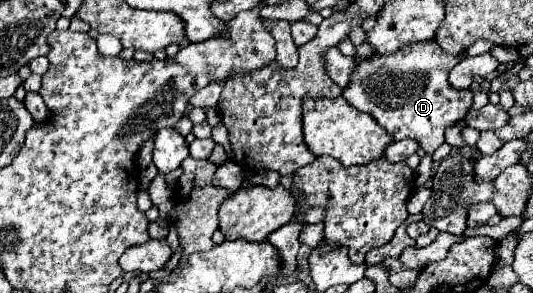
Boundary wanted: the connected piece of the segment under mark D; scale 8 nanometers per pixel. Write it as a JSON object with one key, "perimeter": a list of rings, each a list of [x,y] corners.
{"perimeter":[[[436,40],[424,42],[424,44],[410,44],[400,54],[392,54],[392,56],[374,54],[368,60],[358,60],[356,62],[356,76],[352,76],[352,84],[348,88],[344,88],[342,96],[356,110],[372,114],[376,118],[376,122],[394,140],[412,138],[420,144],[420,148],[426,150],[426,154],[432,154],[444,142],[444,130],[448,126],[454,126],[456,122],[460,122],[472,106],[472,96],[474,94],[470,90],[454,90],[448,84],[450,68],[456,66],[456,62],[460,62],[460,58],[464,58],[464,56],[466,54],[454,58],[454,56],[448,56],[448,54],[440,52],[440,46],[436,44]]]}

